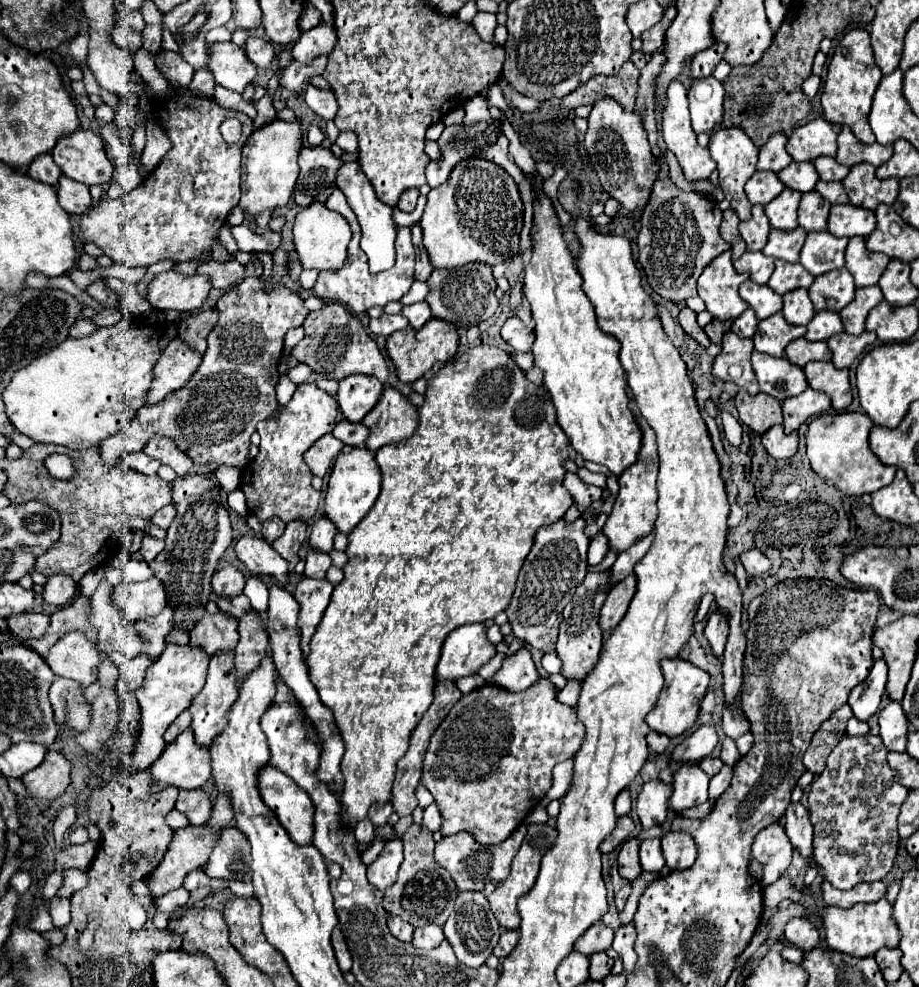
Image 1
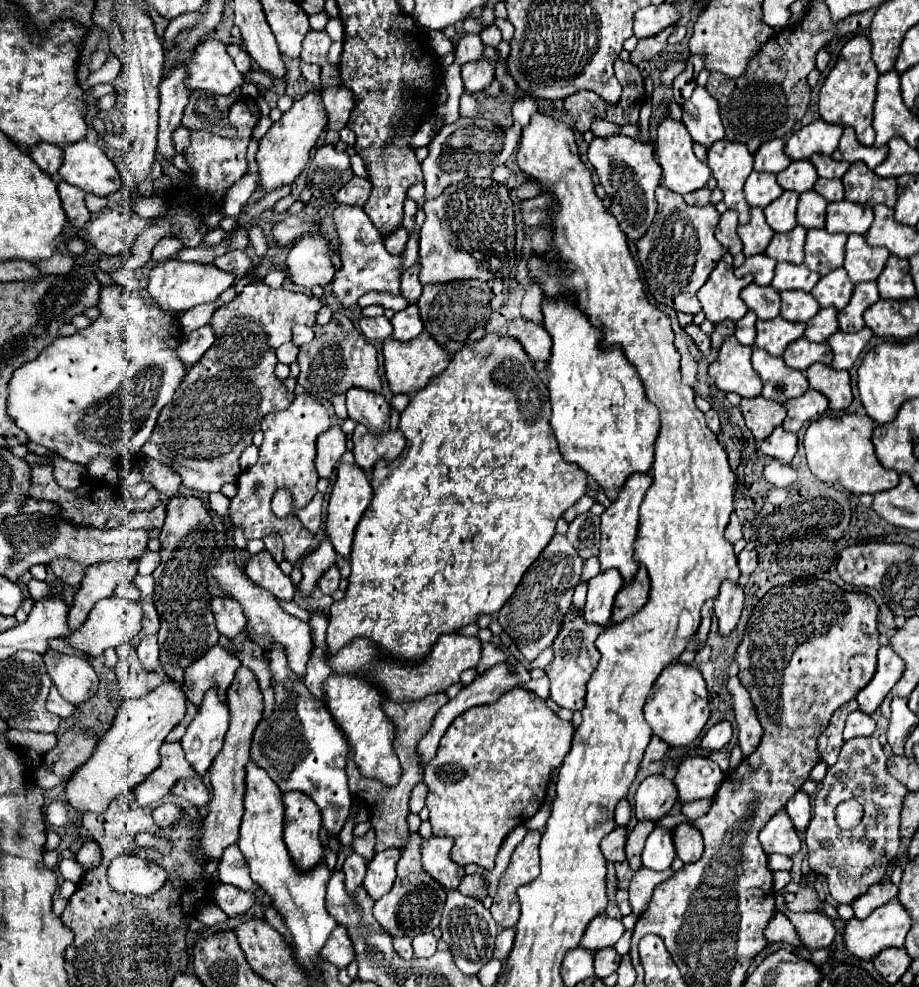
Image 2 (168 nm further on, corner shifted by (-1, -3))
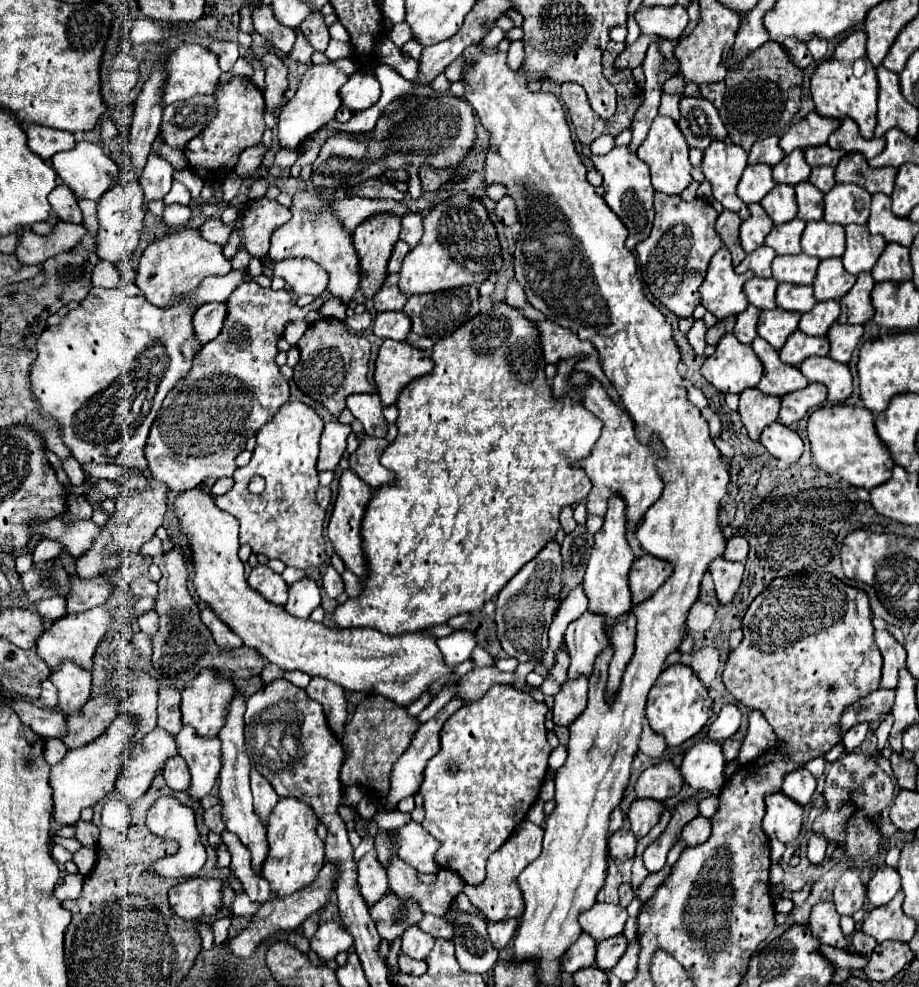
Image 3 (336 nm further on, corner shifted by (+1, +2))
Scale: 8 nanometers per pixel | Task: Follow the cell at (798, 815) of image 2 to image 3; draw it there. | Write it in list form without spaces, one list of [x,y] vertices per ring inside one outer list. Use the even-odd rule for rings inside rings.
[[[800,767],[784,775],[780,789],[790,799],[798,801],[800,805],[806,805],[816,791],[816,779],[810,775],[810,771],[806,771],[806,767]]]

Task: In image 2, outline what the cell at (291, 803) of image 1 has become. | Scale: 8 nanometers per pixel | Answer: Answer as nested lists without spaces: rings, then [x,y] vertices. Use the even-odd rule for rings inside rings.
[[[284,792],[282,802],[286,808],[284,842],[298,868],[308,870],[324,858],[320,842],[320,808],[310,796],[304,796],[304,792]]]

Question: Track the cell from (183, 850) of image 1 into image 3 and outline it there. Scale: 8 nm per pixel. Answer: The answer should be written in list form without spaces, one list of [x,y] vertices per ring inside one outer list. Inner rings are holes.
[[[220,805],[204,811],[204,823],[210,831],[216,831],[216,833],[224,831],[224,823],[222,823],[222,817],[220,817]]]

